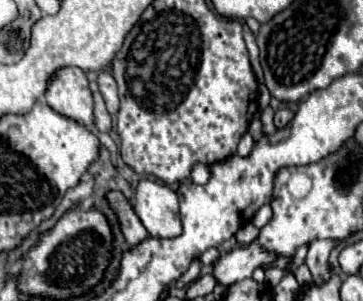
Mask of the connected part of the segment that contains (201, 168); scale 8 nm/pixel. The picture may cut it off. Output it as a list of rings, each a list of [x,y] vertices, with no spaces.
[[[196,164],[192,170],[192,182],[194,184],[206,184],[210,180],[210,168],[204,164]]]

